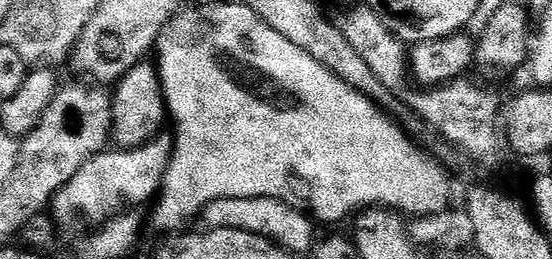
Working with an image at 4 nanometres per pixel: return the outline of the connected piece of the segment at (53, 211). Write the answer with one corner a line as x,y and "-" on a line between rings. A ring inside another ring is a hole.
159,134
138,148
110,151
104,150
99,156
84,162
84,166
76,170
73,178
50,201
48,216
51,216
49,219
57,235
59,232
62,236
85,237
123,209
133,209
138,206
134,204
142,204
145,200
153,201
161,189
170,157
174,155
174,137

